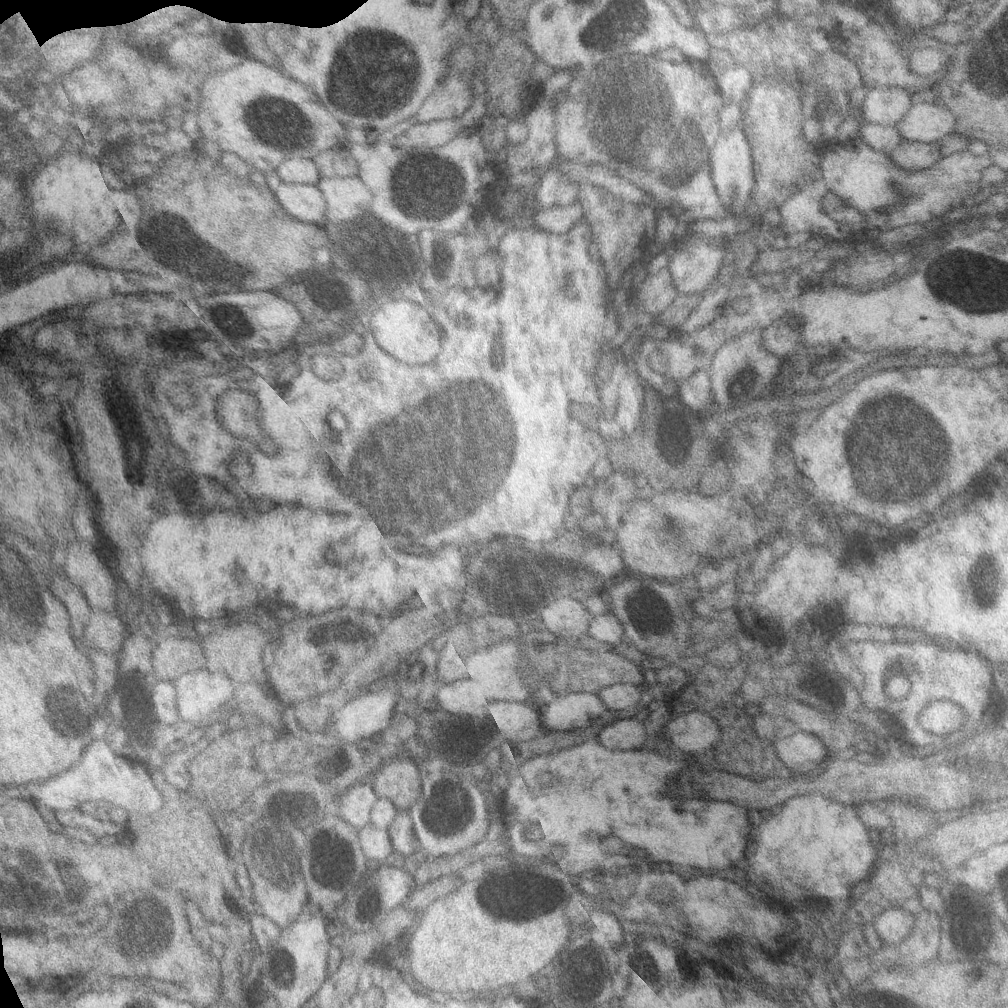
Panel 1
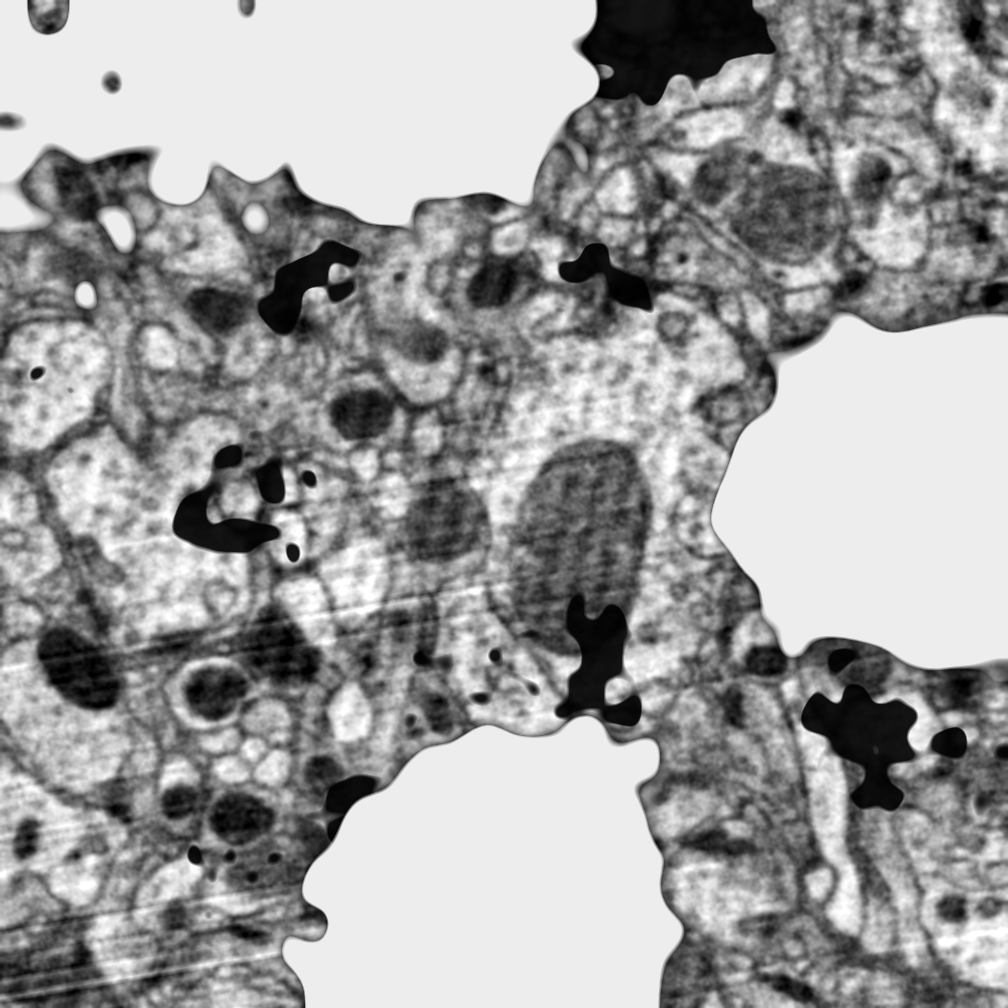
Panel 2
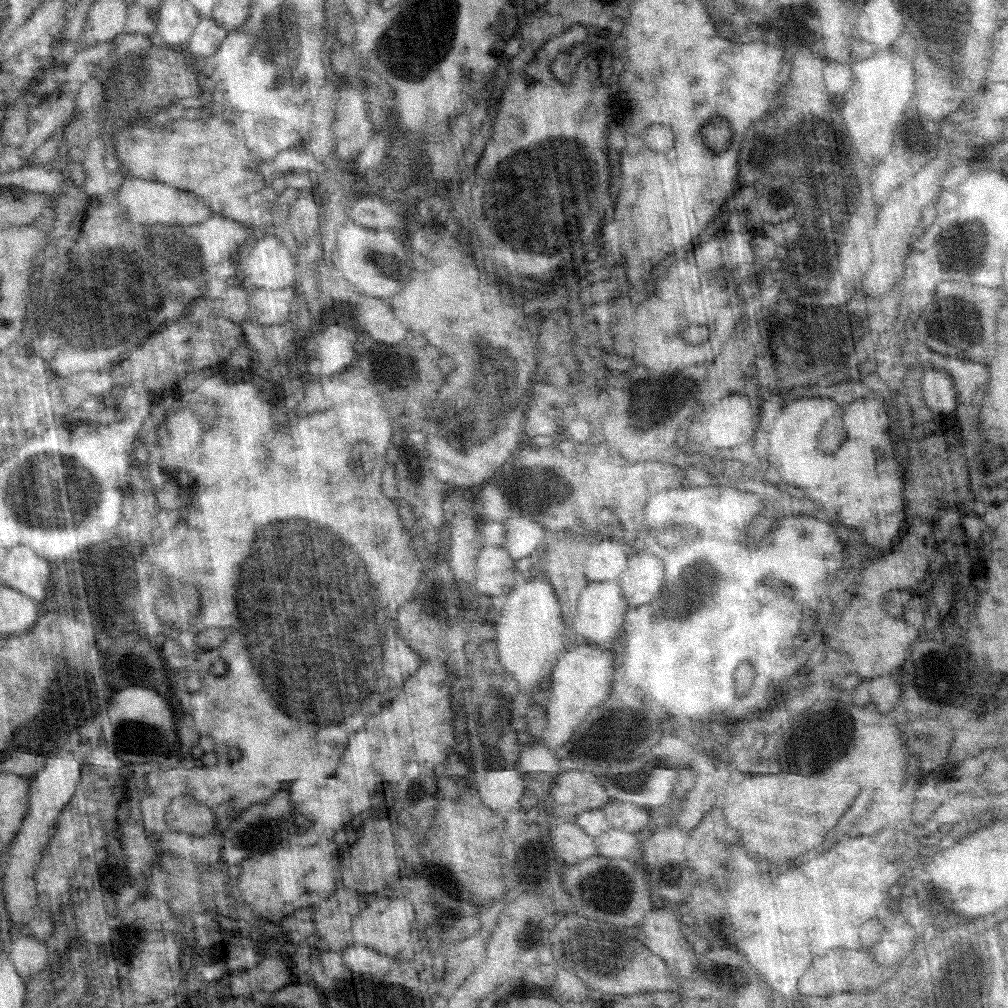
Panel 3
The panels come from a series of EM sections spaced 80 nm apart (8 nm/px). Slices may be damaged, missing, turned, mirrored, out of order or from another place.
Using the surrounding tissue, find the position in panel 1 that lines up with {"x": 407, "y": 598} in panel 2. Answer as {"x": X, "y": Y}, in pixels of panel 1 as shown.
{"x": 466, "y": 634}

